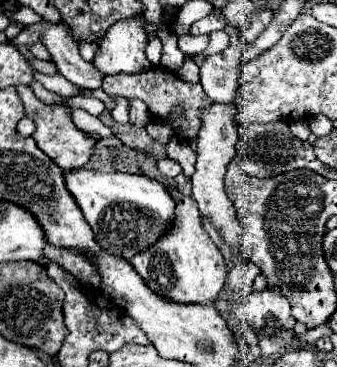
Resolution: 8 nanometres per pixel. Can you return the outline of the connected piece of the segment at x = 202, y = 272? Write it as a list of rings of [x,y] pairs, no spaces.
[[[168,184],[164,186],[176,202],[176,218],[172,218],[172,226],[168,226],[168,234],[164,234],[164,238],[156,242],[156,246],[144,250],[144,254],[136,254],[136,258],[132,258],[130,264],[156,294],[168,300],[184,302],[184,304],[212,302],[224,290],[224,278],[226,278],[224,256],[202,226],[196,200],[182,196],[174,186]]]

